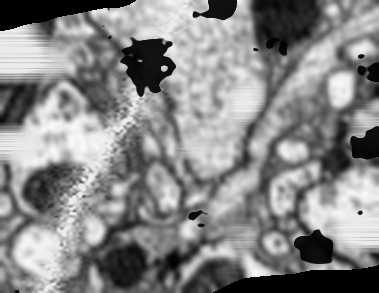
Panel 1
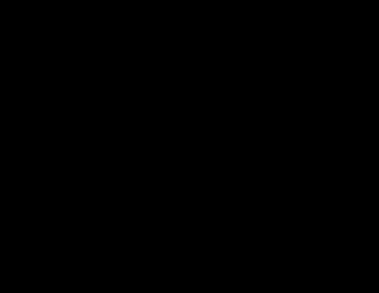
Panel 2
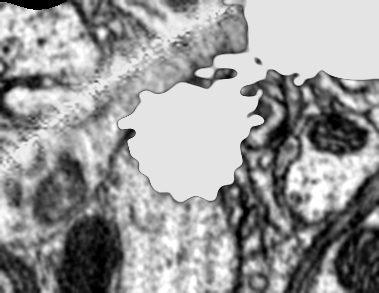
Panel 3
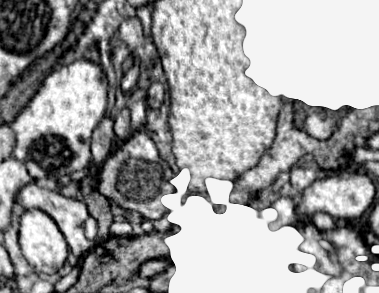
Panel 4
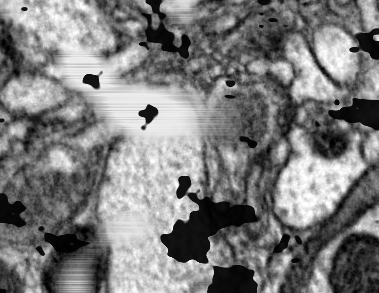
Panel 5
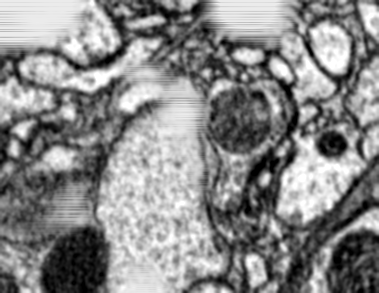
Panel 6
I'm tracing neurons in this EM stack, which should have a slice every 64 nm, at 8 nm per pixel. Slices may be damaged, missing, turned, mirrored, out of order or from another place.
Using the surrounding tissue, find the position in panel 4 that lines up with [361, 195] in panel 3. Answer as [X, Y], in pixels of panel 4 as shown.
[33, 84]

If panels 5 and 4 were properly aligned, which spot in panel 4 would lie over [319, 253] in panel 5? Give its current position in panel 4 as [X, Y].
[63, 36]

